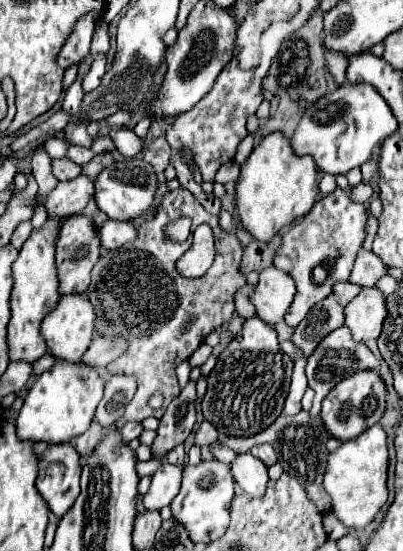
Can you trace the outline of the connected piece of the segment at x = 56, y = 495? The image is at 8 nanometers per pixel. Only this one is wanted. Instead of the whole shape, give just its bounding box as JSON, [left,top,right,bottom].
[35,445,81,517]

